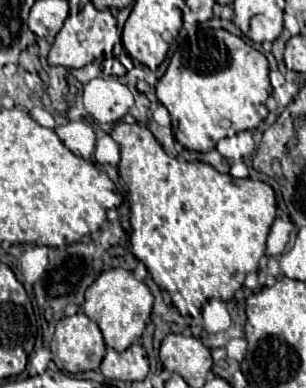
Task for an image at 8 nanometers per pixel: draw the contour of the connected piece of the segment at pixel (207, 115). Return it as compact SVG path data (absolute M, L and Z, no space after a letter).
M196 23L194 27L184 27L176 39L176 51L172 53L170 65L162 79L156 83L156 93L160 103L170 111L172 131L180 145L190 151L210 151L222 137L232 136L240 131L254 131L266 119L266 99L272 93L268 79L268 59L244 43L240 37L224 31L212 29L208 23Z

